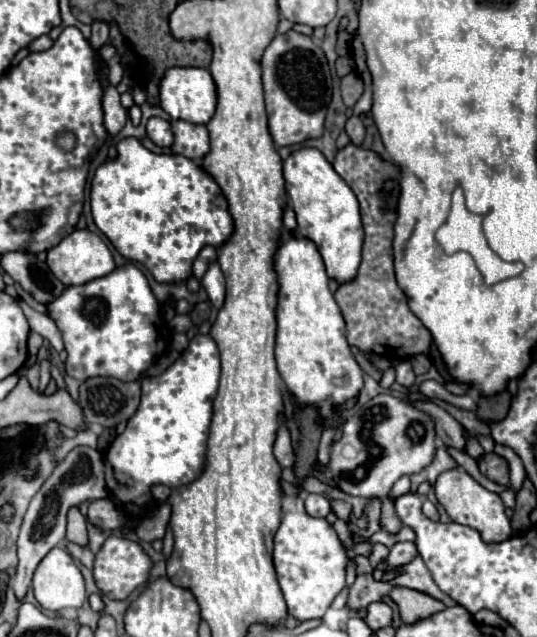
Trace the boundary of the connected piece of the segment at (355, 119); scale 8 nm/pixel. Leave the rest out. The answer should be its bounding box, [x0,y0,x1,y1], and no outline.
[345,116,365,146]

